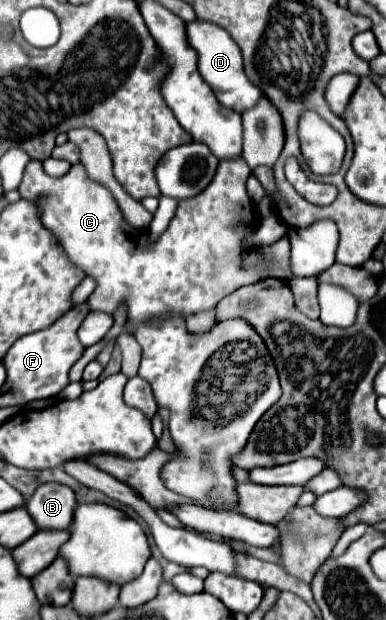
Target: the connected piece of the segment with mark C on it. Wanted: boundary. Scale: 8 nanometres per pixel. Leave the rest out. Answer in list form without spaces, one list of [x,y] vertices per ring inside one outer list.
[[[243,159],[221,161],[215,177],[207,185],[207,189],[203,189],[195,197],[179,201],[175,217],[171,219],[167,231],[151,247],[140,247],[140,239],[138,240],[140,229],[131,227],[125,221],[121,210],[117,209],[117,203],[113,203],[111,193],[105,187],[89,181],[79,163],[75,163],[67,175],[55,179],[43,171],[41,161],[29,161],[29,165],[25,167],[25,173],[23,173],[23,181],[19,185],[19,193],[23,199],[27,199],[39,207],[41,223],[57,237],[57,241],[61,243],[69,261],[77,269],[81,269],[87,277],[95,279],[97,287],[87,299],[89,309],[113,313],[121,301],[127,303],[127,319],[129,319],[127,331],[133,333],[133,329],[139,323],[143,323],[145,319],[151,319],[151,317],[161,319],[171,313],[179,313],[179,315],[187,317],[189,313],[211,309],[213,305],[217,305],[223,297],[227,297],[235,289],[249,285],[249,283],[257,283],[257,279],[263,279],[263,277],[285,279],[283,271],[289,265],[289,239],[281,239],[269,247],[261,247],[265,251],[265,257],[271,263],[275,263],[273,271],[261,273],[261,271],[253,271],[253,269],[247,269],[247,271],[241,269],[241,255],[243,255],[241,239],[245,237],[247,231],[253,231],[259,223],[255,205],[251,203],[251,199],[247,197],[247,191],[245,191],[245,181],[249,175],[251,175],[251,169],[245,165]]]

